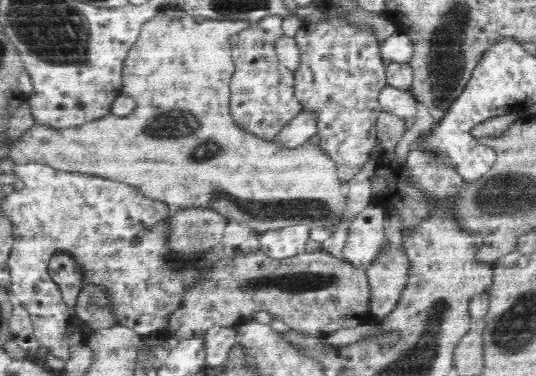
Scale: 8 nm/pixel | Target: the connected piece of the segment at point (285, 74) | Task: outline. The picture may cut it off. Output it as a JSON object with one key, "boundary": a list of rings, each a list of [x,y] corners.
{"boundary":[[[267,16],[251,23],[249,28],[238,33],[238,42],[232,46],[232,60],[234,63],[233,78],[230,82],[230,111],[234,123],[245,132],[249,132],[261,140],[274,140],[284,126],[291,122],[301,112],[301,105],[294,95],[294,72],[279,63],[275,51],[275,43],[282,37],[281,21],[283,16]]]}

